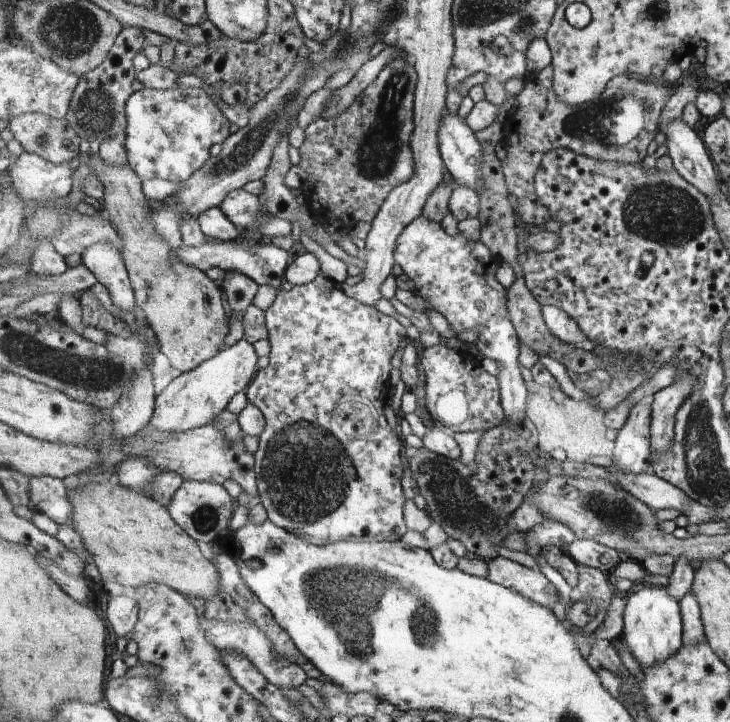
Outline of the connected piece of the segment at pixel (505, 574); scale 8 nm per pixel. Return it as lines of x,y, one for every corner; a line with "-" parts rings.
502,557
487,561
488,577
493,582
515,589
535,602
553,607
559,595
557,588
537,568
527,568

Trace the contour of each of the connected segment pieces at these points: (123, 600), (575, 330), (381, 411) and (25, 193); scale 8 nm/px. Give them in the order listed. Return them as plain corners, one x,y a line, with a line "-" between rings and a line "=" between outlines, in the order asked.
111,596
107,606
108,621
120,637
127,636
138,625
139,602
136,597
=
548,305
541,306
543,312
543,320
547,324
547,328
551,330
551,334
557,336
561,341
572,345
576,350
595,350
596,344
590,340
577,325
574,319
557,306
=
323,271
319,276
306,285
294,285
290,290
281,289
271,308
266,310
266,323
270,332
269,364
264,370
256,374
246,393
250,403
257,405
265,415
266,425
260,434
259,450
254,454
256,458
256,475
259,489
258,501
268,512
268,520
277,526
288,530
298,537
314,545
328,545
339,541
363,540
367,543
379,541
398,541
408,533
409,527
404,515
406,505
405,494
401,488
401,455
405,455
405,437
398,428
389,426
389,418
385,418
385,406
390,405
391,360
403,340
408,340
407,328
387,314
383,314
374,306
366,305
360,300
348,295
337,286
337,281
330,279
=
19,142
23,148
22,153
17,157
16,162
10,166
10,176
12,177
13,187
18,195
24,200
35,200
43,202
50,198
65,196
66,192
73,188
73,171
70,171
69,164
55,164
54,162
45,160
42,156
30,153
25,150
25,146

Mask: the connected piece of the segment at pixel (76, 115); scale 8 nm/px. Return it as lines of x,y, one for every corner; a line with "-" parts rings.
125,26
115,38
101,66
80,77
73,93
71,110
66,118
83,140
99,140
102,143
105,139
117,137
125,144
128,125
126,104
128,98
135,92
133,82
138,78
134,58
142,50
147,50
143,30
139,27

